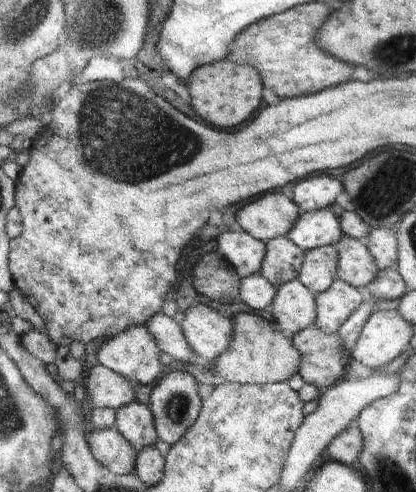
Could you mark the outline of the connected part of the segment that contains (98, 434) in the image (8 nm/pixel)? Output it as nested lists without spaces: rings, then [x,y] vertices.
[[[115,428],[93,429],[85,434],[92,455],[110,473],[128,475],[135,473],[136,458],[138,452],[121,436]]]

